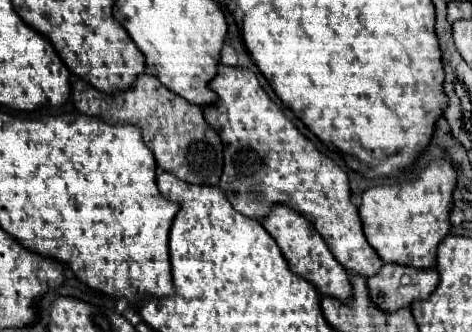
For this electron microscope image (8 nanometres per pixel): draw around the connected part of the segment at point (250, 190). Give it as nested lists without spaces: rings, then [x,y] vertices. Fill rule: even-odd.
[[[220,63],[216,77],[208,83],[208,87],[218,95],[218,101],[206,105],[202,111],[206,121],[218,131],[224,143],[224,173],[220,177],[220,187],[232,207],[246,217],[262,219],[268,213],[270,203],[284,203],[306,215],[306,219],[328,243],[332,255],[338,259],[340,265],[344,265],[348,271],[360,273],[362,277],[374,275],[382,267],[382,259],[376,253],[372,255],[372,247],[362,233],[358,209],[350,201],[348,175],[330,157],[320,153],[316,145],[294,127],[294,123],[282,113],[282,109],[264,93],[258,77],[250,69]]]

